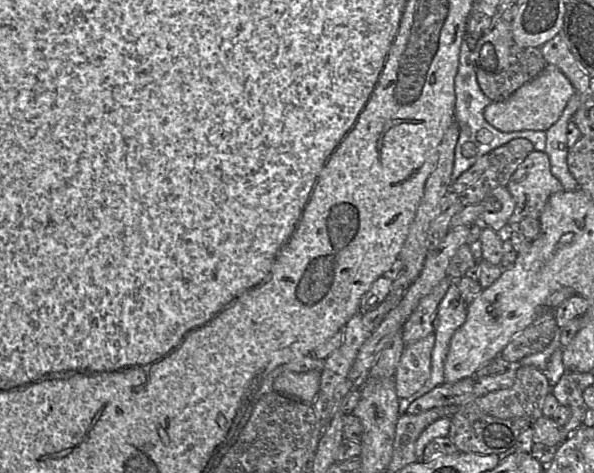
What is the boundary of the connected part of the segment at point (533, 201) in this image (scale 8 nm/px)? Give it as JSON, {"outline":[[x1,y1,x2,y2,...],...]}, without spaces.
{"outline":[[537,150,517,167,506,187,515,200,510,227,516,227,525,217,539,219,551,195,564,190,551,173,548,155]]}

